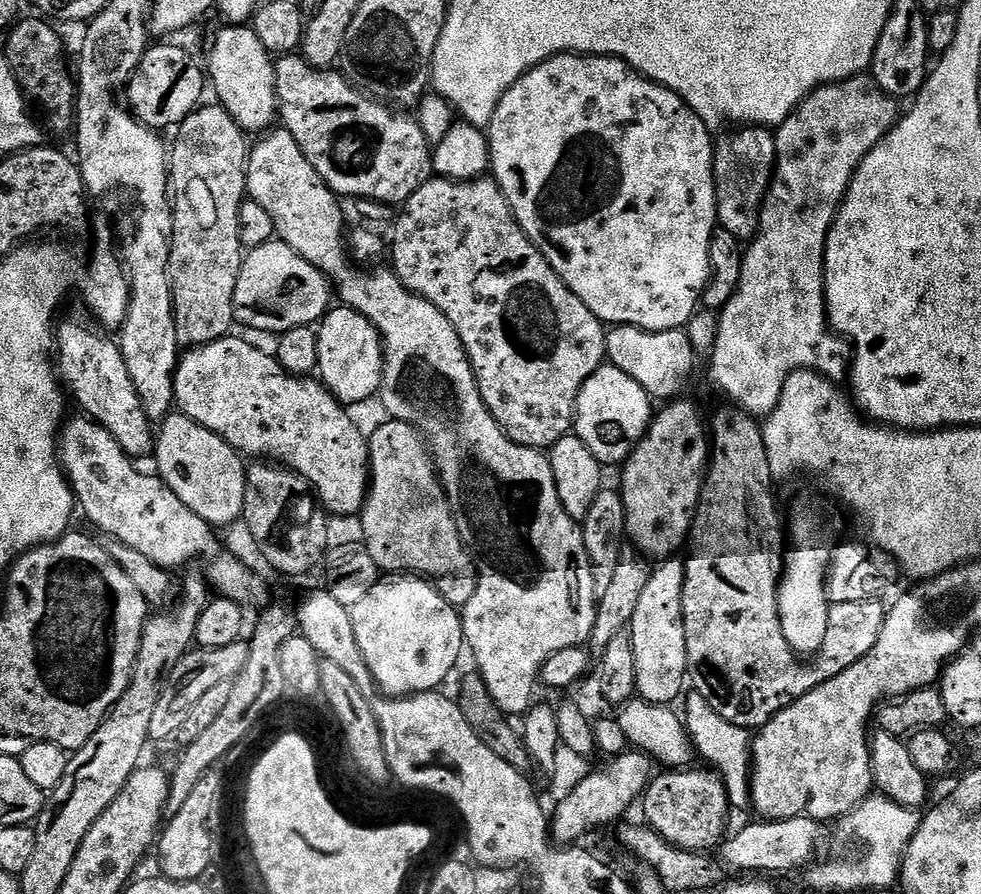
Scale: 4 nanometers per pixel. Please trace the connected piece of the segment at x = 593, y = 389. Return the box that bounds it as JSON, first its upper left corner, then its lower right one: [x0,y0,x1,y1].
[574,366,654,466]

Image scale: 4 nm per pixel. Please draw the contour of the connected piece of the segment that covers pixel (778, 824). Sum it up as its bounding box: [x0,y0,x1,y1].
[718,816,824,874]

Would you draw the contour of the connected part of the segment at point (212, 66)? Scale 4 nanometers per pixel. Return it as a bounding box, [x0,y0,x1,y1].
[206,26,278,134]

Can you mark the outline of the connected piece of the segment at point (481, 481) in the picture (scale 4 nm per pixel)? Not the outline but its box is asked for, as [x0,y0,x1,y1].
[246,126,598,717]

